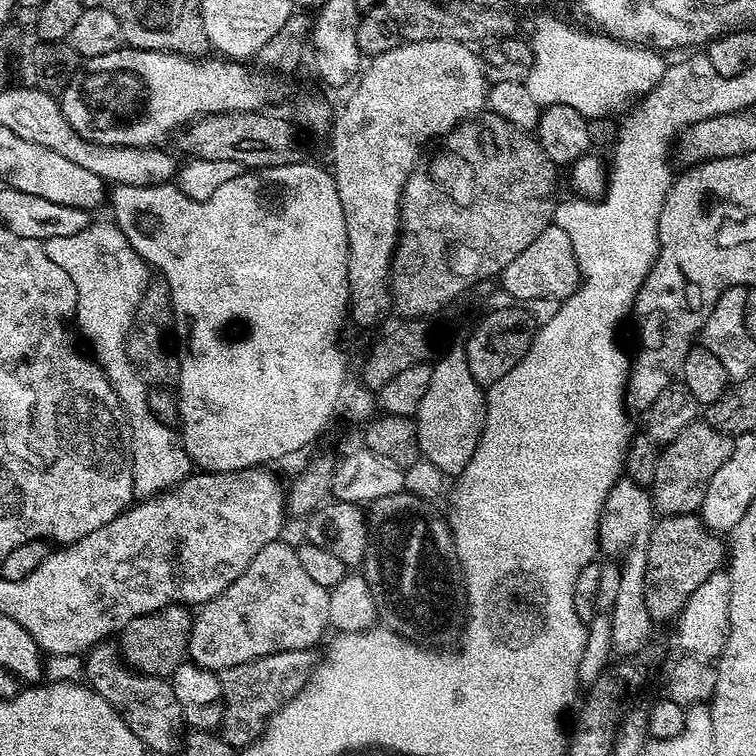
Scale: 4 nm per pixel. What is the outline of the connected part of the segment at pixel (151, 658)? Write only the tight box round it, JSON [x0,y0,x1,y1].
[118,604,193,677]

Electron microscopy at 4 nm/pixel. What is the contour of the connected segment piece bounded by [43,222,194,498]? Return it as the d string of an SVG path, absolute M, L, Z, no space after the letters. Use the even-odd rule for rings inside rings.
M89 223L86 230L80 234L70 234L68 238L54 238L43 241L46 254L50 254L50 262L62 266L66 274L70 274L70 282L74 282L76 291L76 324L81 337L88 339L92 347L91 355L96 365L106 374L114 394L118 394L118 402L128 419L130 434L132 435L132 473L134 474L134 493L137 497L147 498L157 496L168 488L182 482L187 476L192 475L194 465L188 452L184 448L184 441L180 439L177 429L170 424L158 422L150 410L148 401L149 385L146 383L140 371L134 367L128 357L126 342L130 334L130 326L134 322L134 310L138 310L138 302L142 302L142 294L146 290L150 279L150 265L141 258L130 246L126 234L117 228L115 223L108 224Z

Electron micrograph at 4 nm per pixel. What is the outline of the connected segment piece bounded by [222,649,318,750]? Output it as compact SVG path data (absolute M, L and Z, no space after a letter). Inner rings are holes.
M313 649L280 651L226 669L226 703L223 705L222 737L243 750L264 733L269 717L304 688L318 663Z

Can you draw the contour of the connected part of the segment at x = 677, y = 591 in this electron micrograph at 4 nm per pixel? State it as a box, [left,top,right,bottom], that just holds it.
[644,515,726,622]

